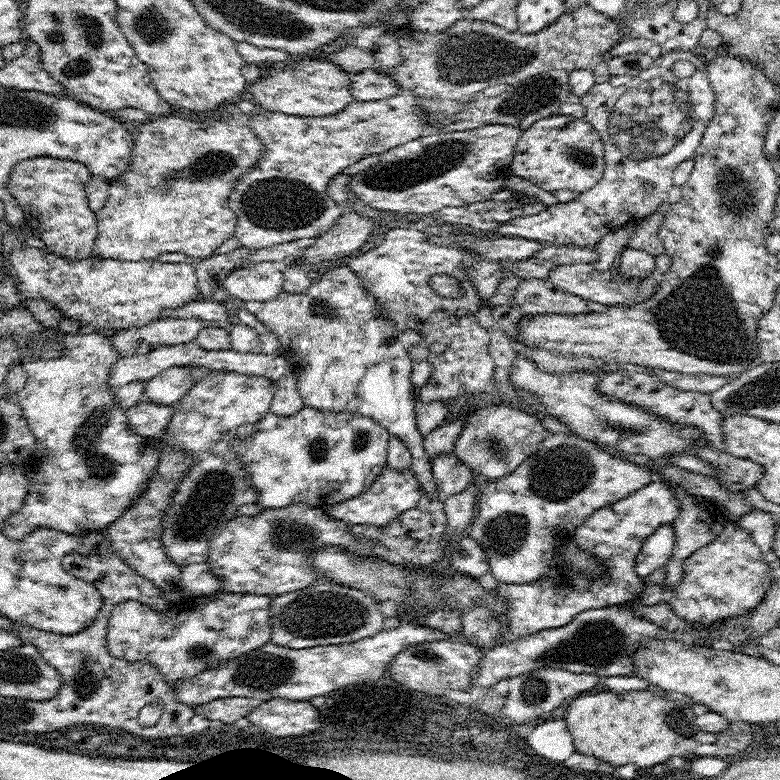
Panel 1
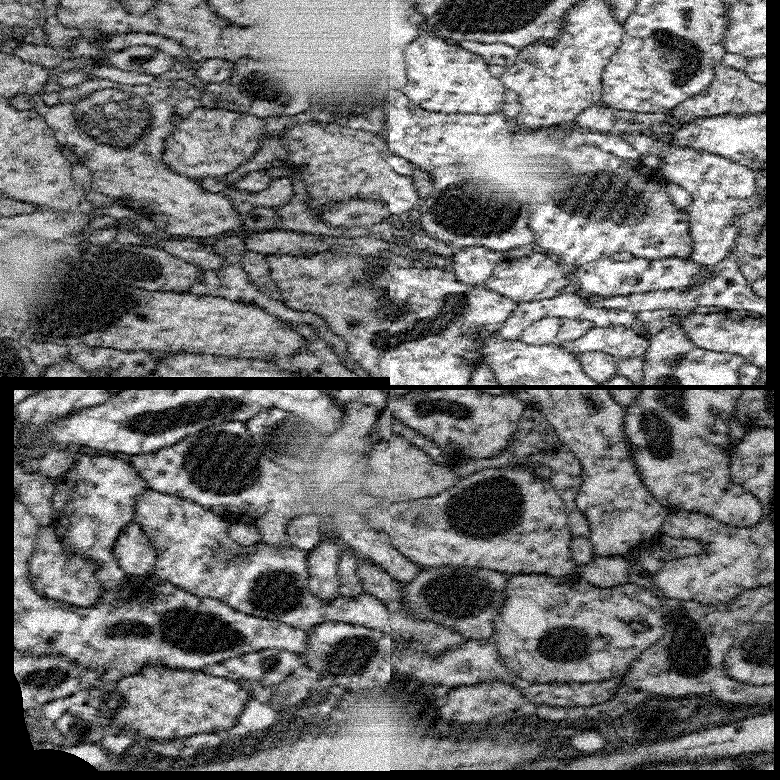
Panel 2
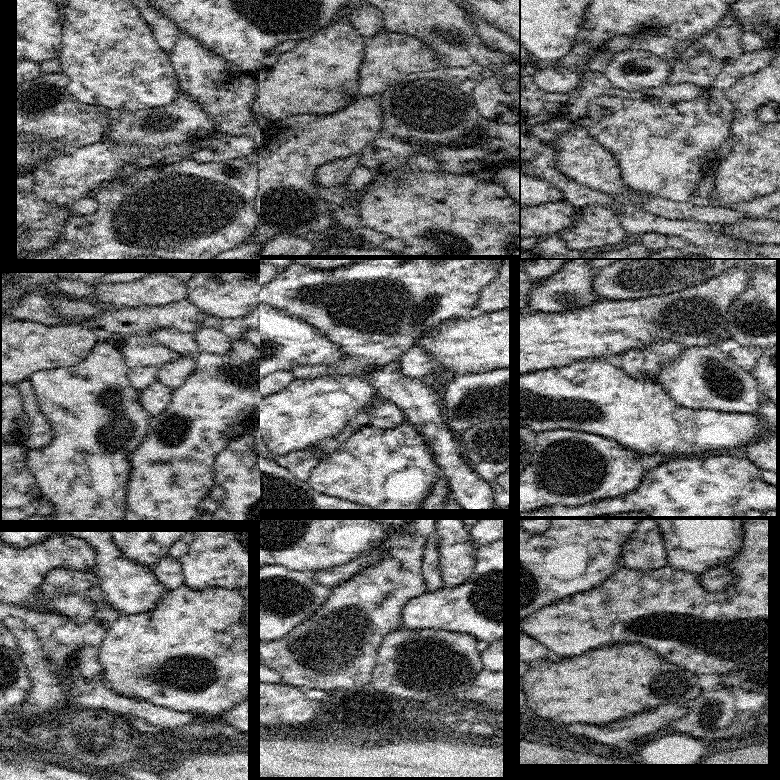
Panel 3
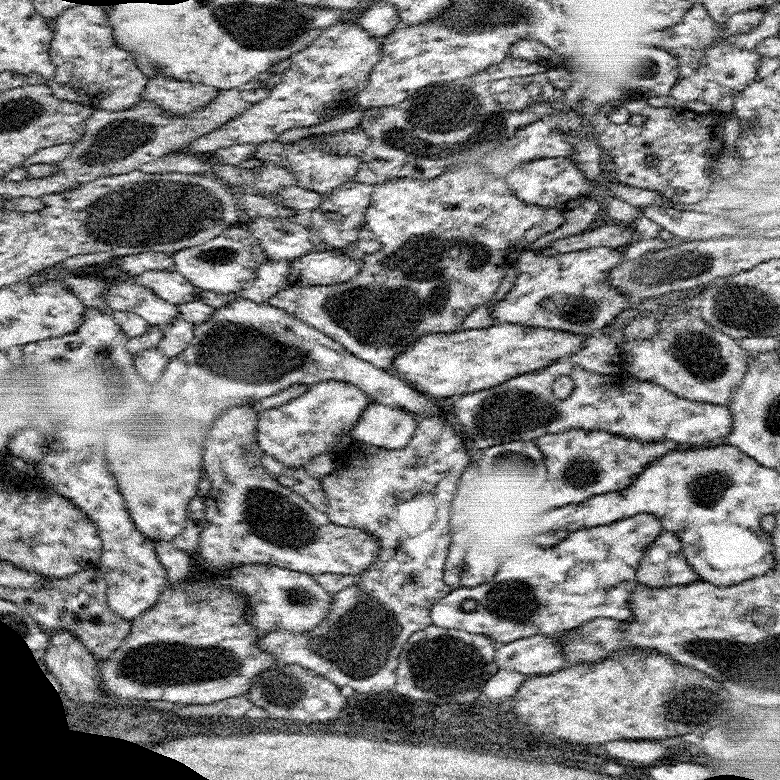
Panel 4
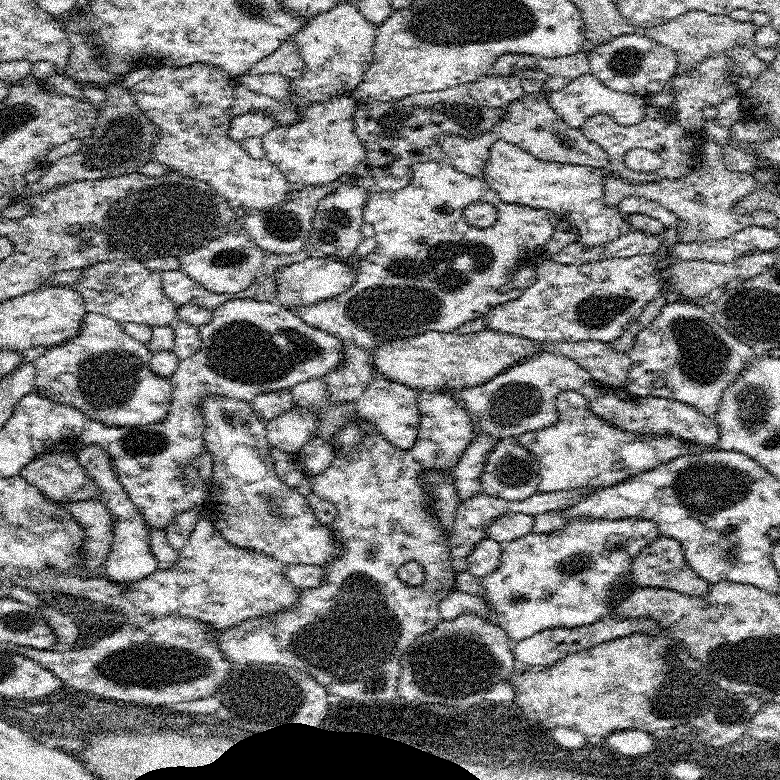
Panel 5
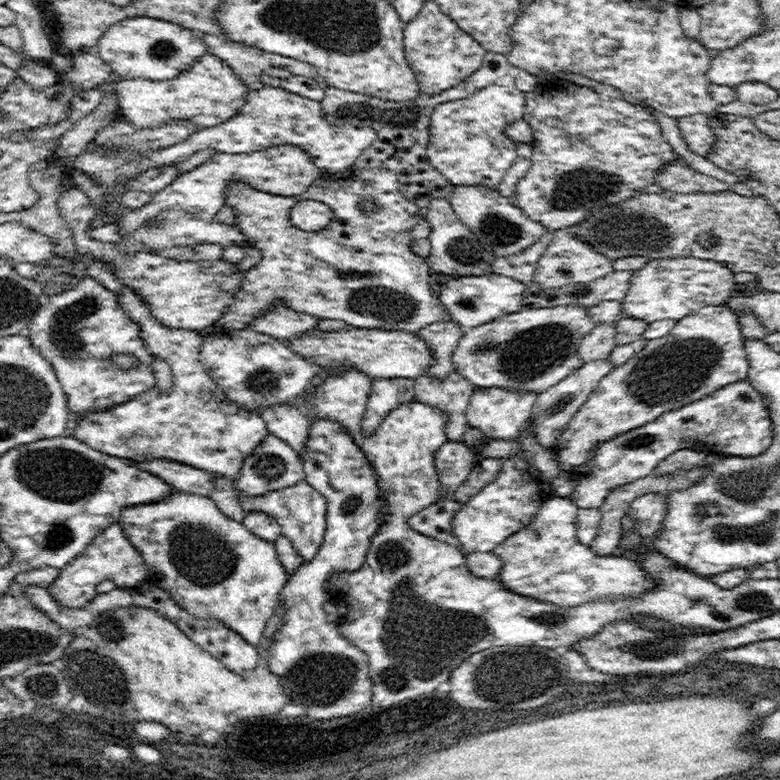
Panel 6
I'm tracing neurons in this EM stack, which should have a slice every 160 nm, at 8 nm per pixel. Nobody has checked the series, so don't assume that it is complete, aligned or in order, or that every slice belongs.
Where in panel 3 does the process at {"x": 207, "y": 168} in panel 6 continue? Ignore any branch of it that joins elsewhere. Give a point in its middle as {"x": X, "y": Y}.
{"x": 526, "y": 189}

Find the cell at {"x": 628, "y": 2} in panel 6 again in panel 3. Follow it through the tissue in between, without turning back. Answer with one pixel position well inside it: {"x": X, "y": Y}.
{"x": 254, "y": 5}

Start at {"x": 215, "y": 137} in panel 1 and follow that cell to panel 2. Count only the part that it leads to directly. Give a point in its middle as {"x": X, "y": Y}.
{"x": 584, "y": 204}

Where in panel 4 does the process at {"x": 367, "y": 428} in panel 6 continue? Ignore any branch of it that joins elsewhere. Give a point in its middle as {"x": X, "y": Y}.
{"x": 386, "y": 427}

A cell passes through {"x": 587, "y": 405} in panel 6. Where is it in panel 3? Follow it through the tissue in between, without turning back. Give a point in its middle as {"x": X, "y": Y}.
{"x": 97, "y": 418}

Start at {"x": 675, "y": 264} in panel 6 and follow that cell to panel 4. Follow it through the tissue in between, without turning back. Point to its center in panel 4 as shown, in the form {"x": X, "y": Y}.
{"x": 125, "y": 295}

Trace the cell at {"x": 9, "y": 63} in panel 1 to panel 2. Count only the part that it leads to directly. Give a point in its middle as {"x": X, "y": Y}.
{"x": 731, "y": 92}

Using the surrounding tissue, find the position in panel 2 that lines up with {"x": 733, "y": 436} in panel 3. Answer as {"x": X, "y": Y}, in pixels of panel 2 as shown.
{"x": 55, "y": 431}

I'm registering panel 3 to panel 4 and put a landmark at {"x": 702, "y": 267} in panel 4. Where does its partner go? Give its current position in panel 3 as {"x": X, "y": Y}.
{"x": 709, "y": 270}

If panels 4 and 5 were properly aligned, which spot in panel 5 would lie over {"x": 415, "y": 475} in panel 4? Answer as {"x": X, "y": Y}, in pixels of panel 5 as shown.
{"x": 413, "y": 465}

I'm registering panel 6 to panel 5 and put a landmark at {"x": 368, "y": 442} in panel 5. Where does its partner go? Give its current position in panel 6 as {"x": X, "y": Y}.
{"x": 403, "y": 441}

